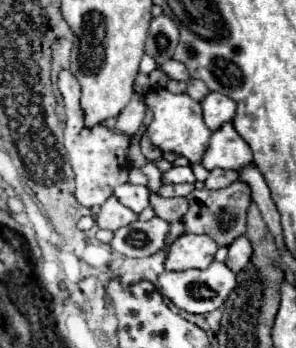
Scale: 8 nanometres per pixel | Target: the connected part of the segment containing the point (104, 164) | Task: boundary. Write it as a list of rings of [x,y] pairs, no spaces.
[[[74,76],[58,80],[58,88],[66,102],[64,146],[66,146],[70,166],[76,174],[76,200],[86,208],[102,206],[114,194],[116,186],[128,182],[130,164],[126,152],[130,146],[130,136],[118,134],[106,128],[104,124],[96,124],[92,128],[84,124],[84,112],[80,110],[80,84],[76,82]]]

